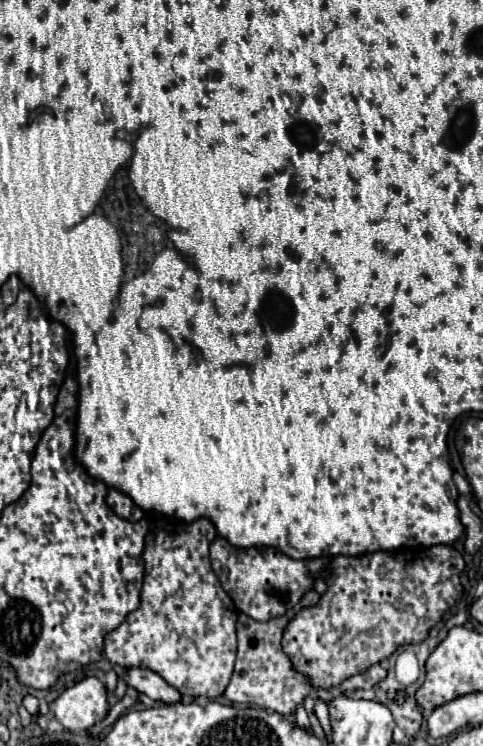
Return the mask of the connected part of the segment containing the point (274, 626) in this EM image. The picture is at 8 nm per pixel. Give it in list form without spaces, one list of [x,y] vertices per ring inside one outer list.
[[[312,589],[312,591],[308,591],[302,597],[302,601],[292,611],[288,611],[282,617],[270,619],[266,623],[254,621],[248,615],[240,613],[238,625],[236,625],[236,629],[238,629],[238,659],[236,659],[232,681],[226,687],[226,691],[224,691],[226,699],[238,701],[238,703],[248,703],[248,705],[260,705],[260,707],[278,711],[282,715],[288,715],[288,713],[292,713],[296,709],[296,705],[302,703],[302,699],[306,695],[310,695],[314,699],[322,697],[328,703],[332,697],[342,695],[348,689],[370,689],[370,687],[374,687],[378,681],[382,681],[386,677],[386,669],[380,663],[374,663],[372,667],[368,667],[368,669],[364,669],[364,671],[344,679],[338,687],[324,689],[324,687],[314,687],[310,683],[308,675],[304,675],[304,673],[300,673],[300,671],[296,671],[292,667],[292,661],[288,659],[288,655],[284,655],[284,649],[280,647],[282,635],[284,635],[284,627],[288,627],[288,623],[292,621],[292,615],[296,615],[296,611],[316,605],[318,599],[320,599],[320,595]]]

